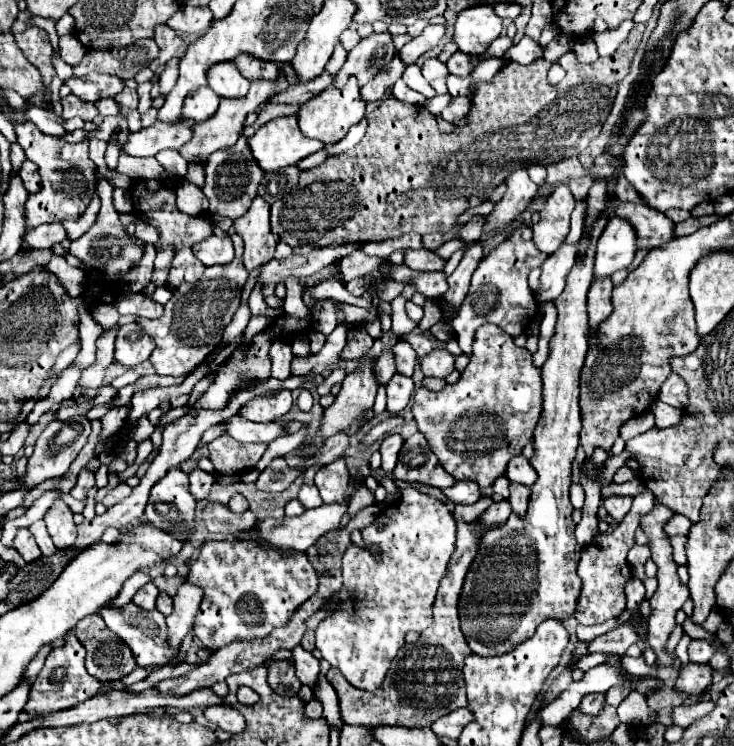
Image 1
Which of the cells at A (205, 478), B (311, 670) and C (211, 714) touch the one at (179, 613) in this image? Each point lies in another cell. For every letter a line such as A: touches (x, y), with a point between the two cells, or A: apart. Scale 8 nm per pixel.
A: apart
B: apart
C: apart

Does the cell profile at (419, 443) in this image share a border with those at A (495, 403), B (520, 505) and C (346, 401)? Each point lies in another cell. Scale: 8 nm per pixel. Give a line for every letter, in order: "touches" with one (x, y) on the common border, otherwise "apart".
A: touches (436, 456)
B: apart
C: apart

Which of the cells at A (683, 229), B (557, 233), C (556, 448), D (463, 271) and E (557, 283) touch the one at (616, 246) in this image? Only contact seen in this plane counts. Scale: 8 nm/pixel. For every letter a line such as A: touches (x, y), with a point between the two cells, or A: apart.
A: apart
B: apart
C: touches (595, 248)
D: apart
E: apart

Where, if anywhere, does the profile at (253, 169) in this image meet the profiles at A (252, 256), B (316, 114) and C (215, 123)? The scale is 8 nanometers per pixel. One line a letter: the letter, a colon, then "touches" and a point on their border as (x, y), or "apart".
A: touches (246, 210)
B: apart
C: touches (223, 147)

